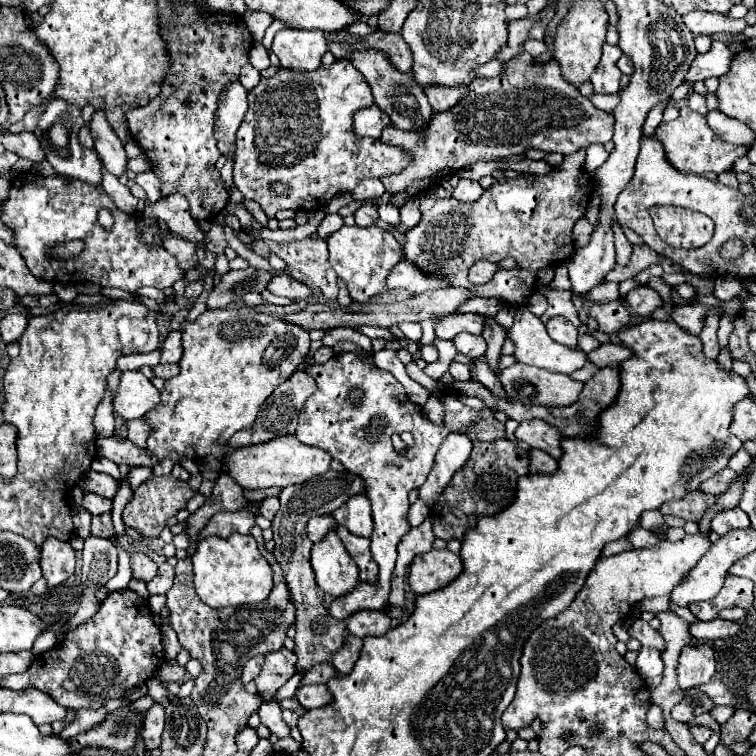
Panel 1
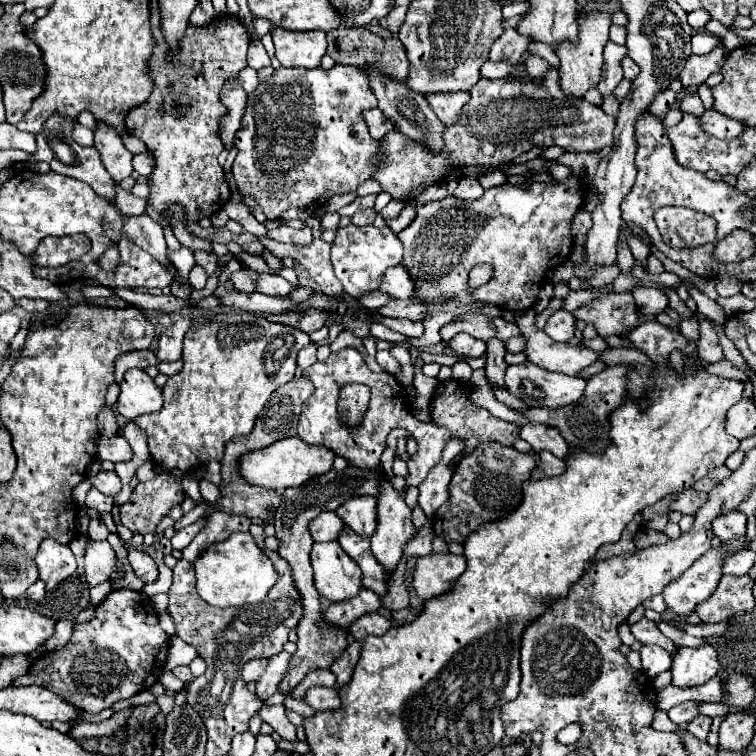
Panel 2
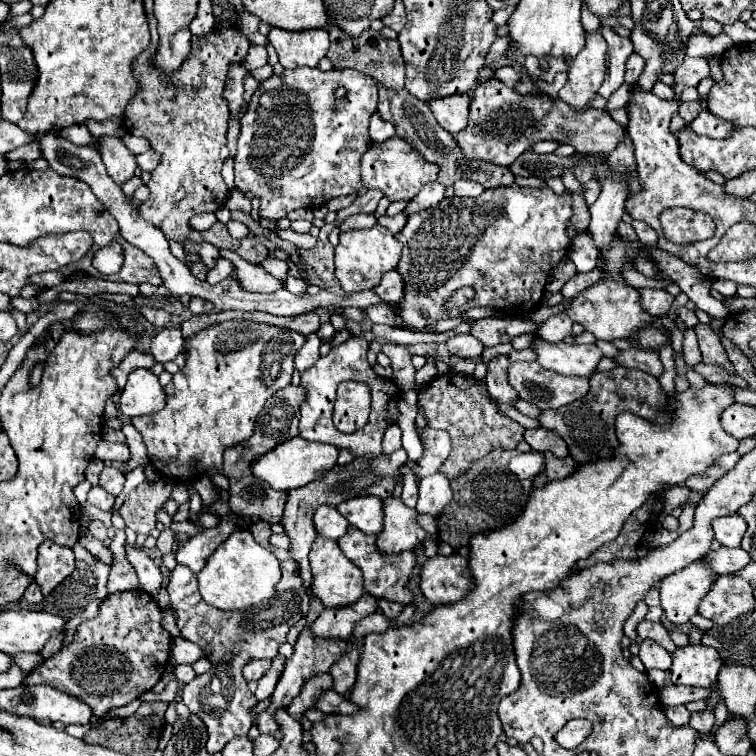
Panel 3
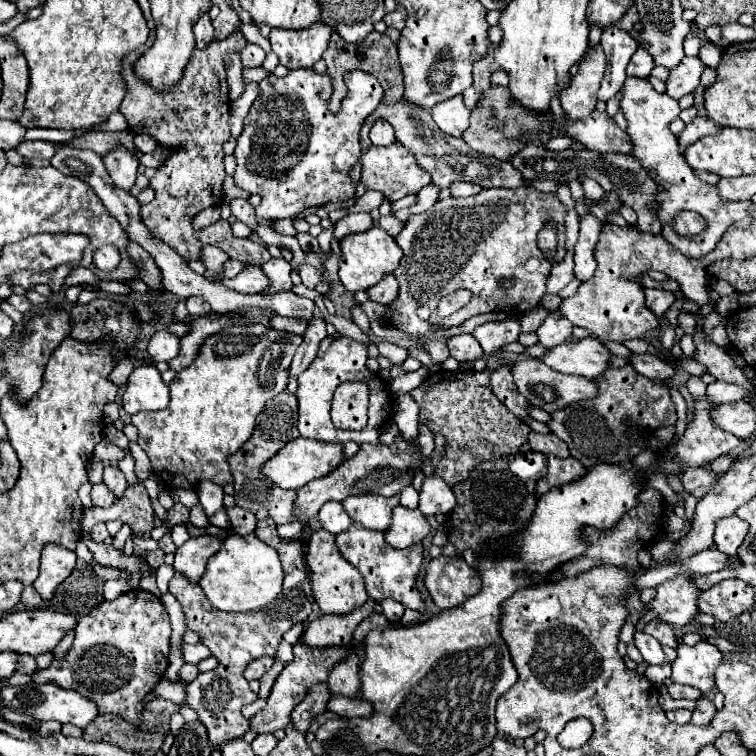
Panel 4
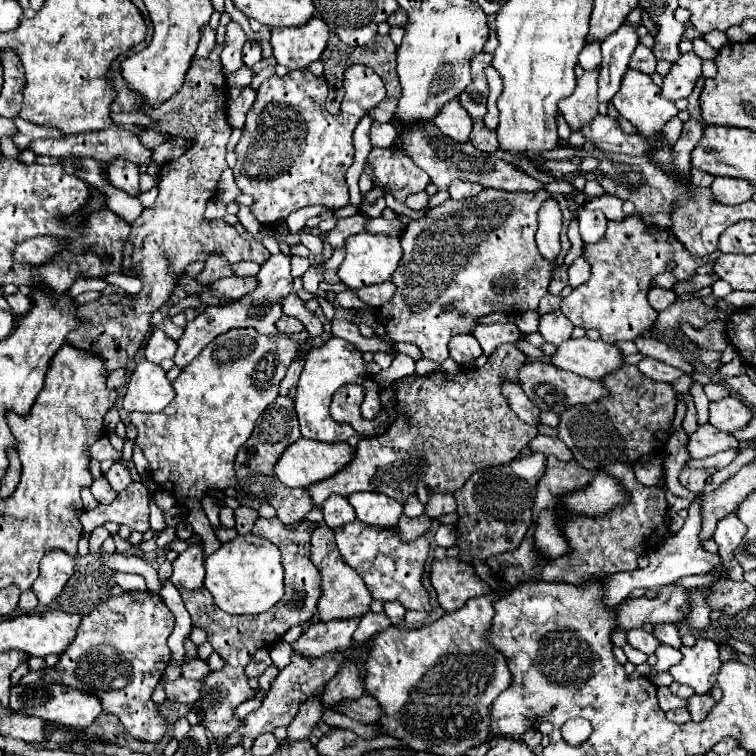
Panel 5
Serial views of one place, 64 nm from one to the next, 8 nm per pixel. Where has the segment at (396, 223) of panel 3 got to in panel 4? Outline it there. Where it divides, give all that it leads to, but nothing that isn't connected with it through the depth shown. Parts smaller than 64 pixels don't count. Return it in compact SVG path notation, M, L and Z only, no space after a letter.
M382 216L382 218L374 220L374 226L376 228L384 228L390 236L398 236L402 232L402 228L404 228L404 222L396 220L394 216Z

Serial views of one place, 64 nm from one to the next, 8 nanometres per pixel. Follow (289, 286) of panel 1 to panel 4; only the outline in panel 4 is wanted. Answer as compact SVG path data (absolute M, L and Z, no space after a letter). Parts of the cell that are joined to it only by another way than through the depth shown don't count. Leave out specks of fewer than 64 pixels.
M246 266L236 278L224 278L220 282L240 294L258 294L268 286L268 278L262 274L260 266Z

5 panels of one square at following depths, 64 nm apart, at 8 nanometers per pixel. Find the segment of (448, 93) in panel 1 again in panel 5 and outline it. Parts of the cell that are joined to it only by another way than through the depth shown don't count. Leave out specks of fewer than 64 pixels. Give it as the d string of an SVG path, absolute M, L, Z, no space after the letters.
M458 100L444 104L440 114L434 118L434 124L444 136L456 142L468 142L472 132L472 118L468 116L468 112L464 112Z

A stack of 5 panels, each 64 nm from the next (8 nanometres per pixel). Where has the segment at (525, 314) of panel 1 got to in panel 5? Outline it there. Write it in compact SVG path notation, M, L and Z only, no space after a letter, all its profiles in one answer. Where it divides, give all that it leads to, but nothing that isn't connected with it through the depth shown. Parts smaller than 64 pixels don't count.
M566 340L552 354L552 362L568 372L580 374L590 380L602 380L606 374L624 366L622 352L604 340Z

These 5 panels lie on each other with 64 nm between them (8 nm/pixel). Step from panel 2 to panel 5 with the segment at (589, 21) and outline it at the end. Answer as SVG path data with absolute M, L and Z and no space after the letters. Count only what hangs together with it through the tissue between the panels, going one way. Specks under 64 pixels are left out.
M584 72L584 76L578 78L578 84L572 96L560 100L560 112L572 132L580 132L584 124L590 124L592 118L598 116L596 78L598 78L596 72Z

